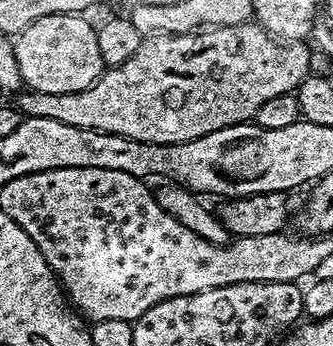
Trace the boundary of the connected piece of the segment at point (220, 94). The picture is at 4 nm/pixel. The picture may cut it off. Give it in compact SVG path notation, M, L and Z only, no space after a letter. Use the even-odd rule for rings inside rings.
M249 20L244 23L238 23L235 26L211 26L209 28L199 29L197 32L171 34L171 33L153 33L143 37L140 48L136 48L136 56L124 60L124 64L109 67L91 86L84 88L80 92L71 94L49 94L39 90L23 89L17 95L16 105L27 118L44 118L48 120L60 120L62 124L72 124L74 128L88 128L89 130L99 130L108 132L116 136L128 136L132 140L141 142L151 142L152 144L176 144L177 142L191 142L200 136L208 136L208 132L216 132L220 128L235 126L241 122L248 122L257 119L260 104L272 100L275 96L284 96L293 94L297 91L298 85L312 72L310 66L311 47L305 41L282 41L270 34L257 21Z

